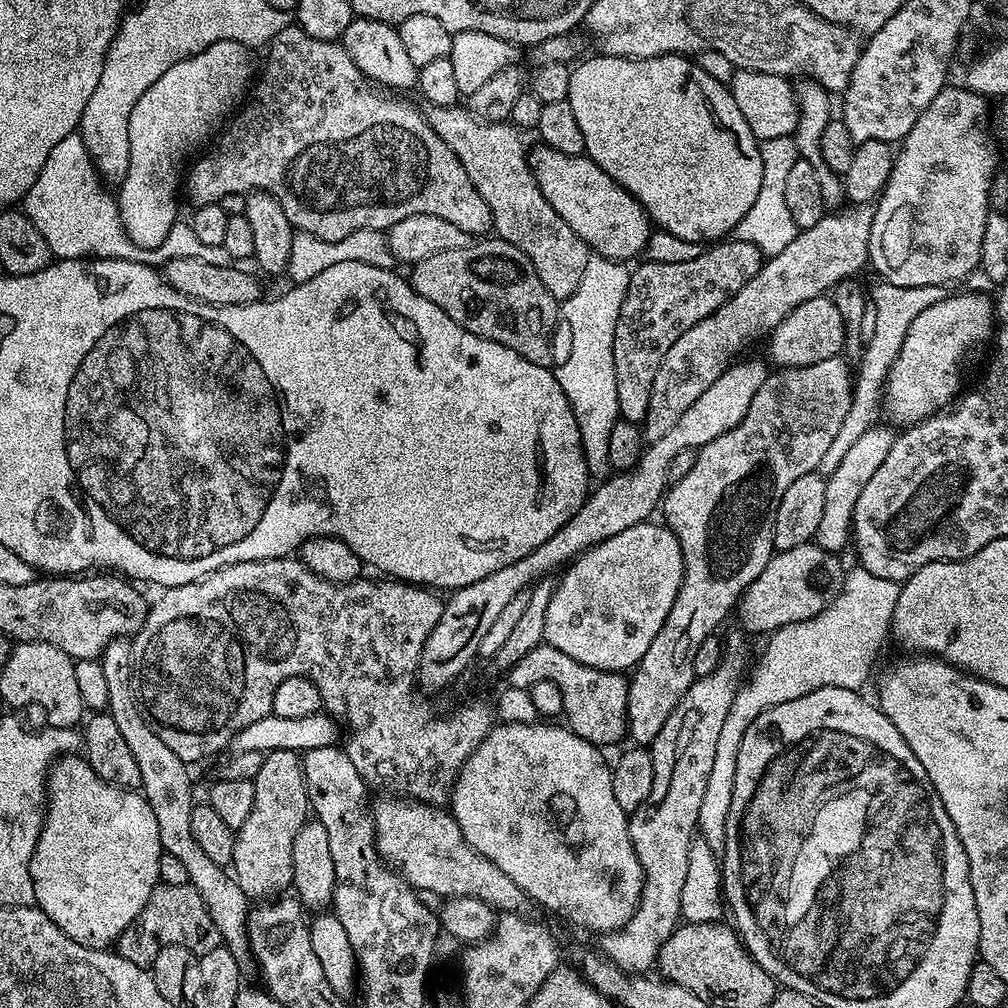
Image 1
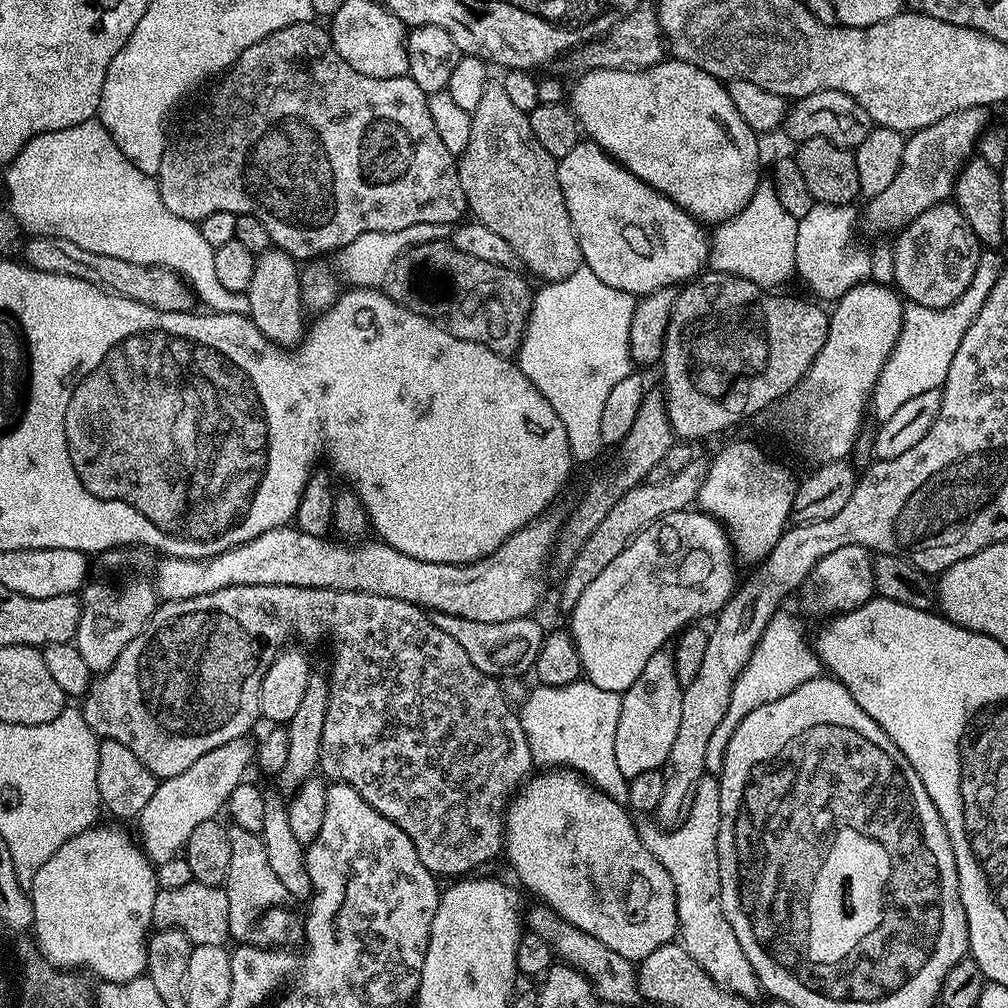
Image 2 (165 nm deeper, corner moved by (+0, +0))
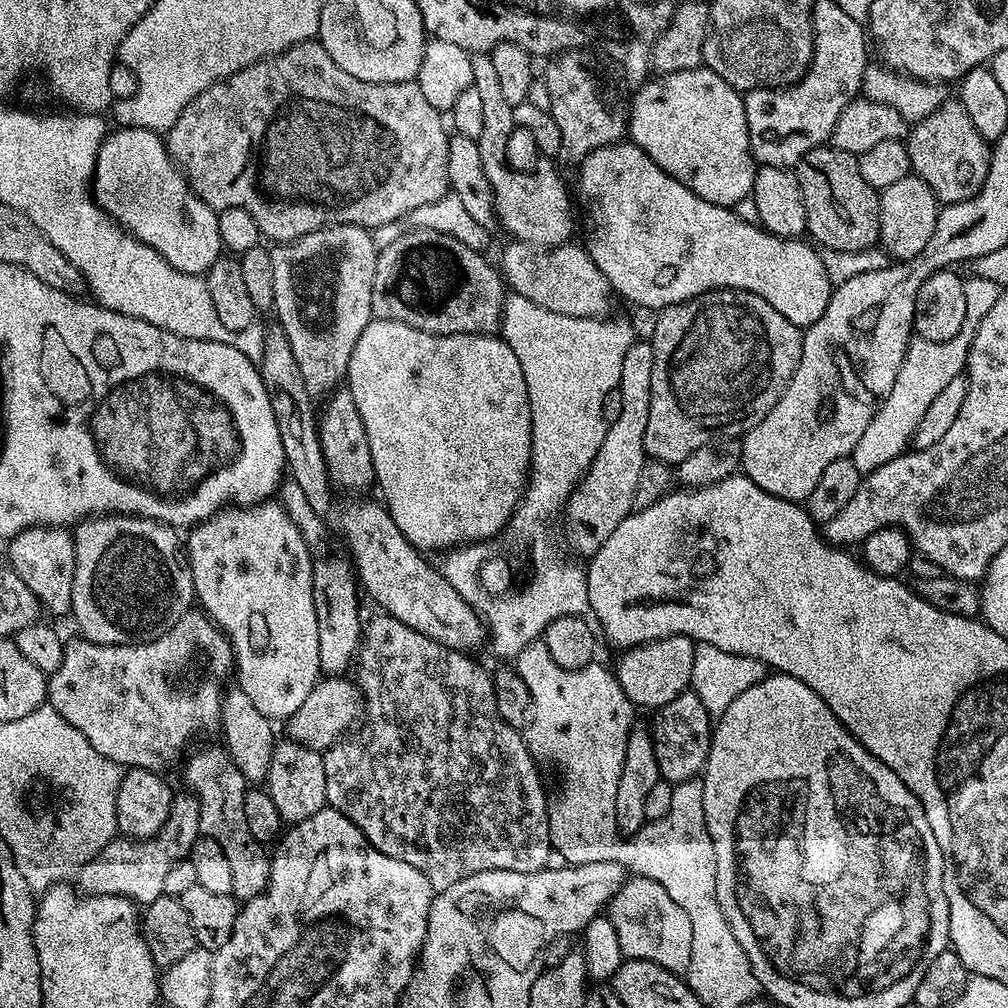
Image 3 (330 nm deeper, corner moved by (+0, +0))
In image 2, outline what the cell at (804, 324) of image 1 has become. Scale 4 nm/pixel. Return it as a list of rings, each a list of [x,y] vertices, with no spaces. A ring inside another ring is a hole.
[[[711,270],[687,281],[676,292],[658,368],[664,371],[662,391],[668,422],[681,441],[697,442],[716,436],[763,408],[771,409],[818,358],[818,350],[826,342],[829,313],[823,312],[819,303],[776,295],[780,294],[766,294],[765,289],[746,278]]]

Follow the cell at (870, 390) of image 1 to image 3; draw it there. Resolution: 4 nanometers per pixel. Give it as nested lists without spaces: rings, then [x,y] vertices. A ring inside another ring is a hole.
[[[972,274],[964,281],[966,294],[966,322],[962,322],[962,330],[954,334],[946,342],[930,342],[926,338],[916,336],[908,341],[908,349],[902,358],[902,366],[898,370],[898,378],[894,378],[894,387],[890,394],[878,406],[874,418],[870,418],[870,426],[866,426],[866,434],[858,438],[858,446],[854,446],[851,460],[862,474],[878,470],[878,466],[886,466],[894,458],[909,451],[914,430],[918,430],[918,422],[922,422],[922,414],[930,410],[930,402],[946,390],[946,386],[955,376],[965,371],[968,363],[970,342],[986,314],[998,302],[1001,285],[990,282],[990,278]]]

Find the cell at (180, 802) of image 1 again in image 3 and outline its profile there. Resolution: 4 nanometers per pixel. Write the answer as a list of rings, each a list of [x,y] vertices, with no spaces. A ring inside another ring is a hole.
[[[101,514],[75,525],[72,541],[74,582],[70,616],[76,619],[83,639],[95,644],[143,644],[166,634],[166,630],[170,630],[170,626],[174,626],[174,622],[193,607],[196,591],[186,544],[172,525],[152,520],[149,516]]]

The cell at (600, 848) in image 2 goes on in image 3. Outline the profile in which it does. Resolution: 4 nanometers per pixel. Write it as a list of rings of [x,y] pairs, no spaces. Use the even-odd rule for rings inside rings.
[[[651,876],[625,879],[618,894],[606,905],[606,914],[614,922],[614,930],[618,930],[618,946],[622,946],[627,959],[649,960],[677,974],[690,966],[690,918]]]

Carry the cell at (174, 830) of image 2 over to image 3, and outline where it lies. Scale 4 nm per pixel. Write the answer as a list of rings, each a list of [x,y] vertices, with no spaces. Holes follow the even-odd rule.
[[[191,794],[173,795],[170,818],[154,834],[145,840],[117,838],[109,842],[90,862],[78,870],[78,888],[85,896],[124,896],[137,905],[146,906],[154,898],[164,895],[166,878],[179,860],[189,859],[192,844],[200,839],[200,807]]]

